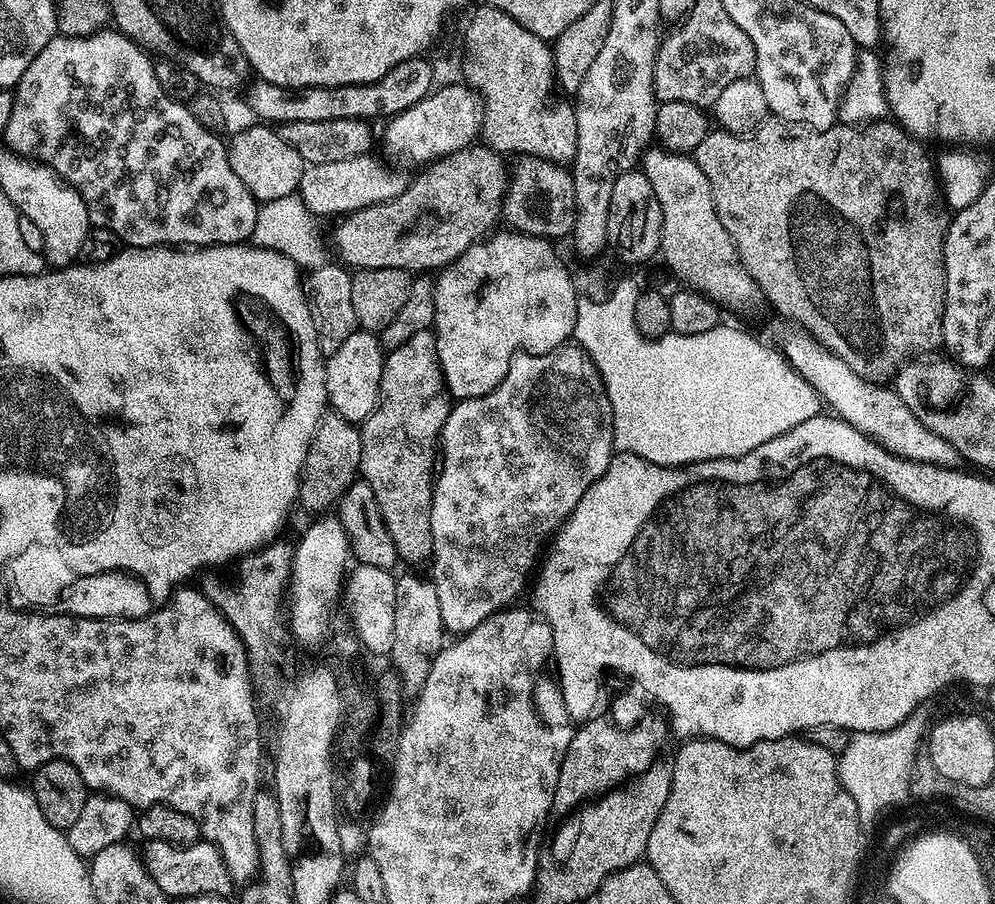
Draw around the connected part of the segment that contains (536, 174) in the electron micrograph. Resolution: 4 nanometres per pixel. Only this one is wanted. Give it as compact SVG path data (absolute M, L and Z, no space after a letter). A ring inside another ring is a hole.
M524 158L519 162L521 164L511 173L510 187L504 198L503 223L521 236L537 236L553 242L559 242L563 236L564 239L571 237L576 222L571 173L565 167L546 160Z

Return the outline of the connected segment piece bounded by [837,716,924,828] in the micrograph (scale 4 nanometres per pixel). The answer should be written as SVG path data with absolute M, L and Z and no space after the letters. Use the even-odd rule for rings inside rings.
M908 717L886 732L853 733L846 750L839 755L839 778L858 807L861 827L870 828L880 814L909 797L910 778L918 758L916 748L918 740L924 736L921 724L915 720L915 717Z

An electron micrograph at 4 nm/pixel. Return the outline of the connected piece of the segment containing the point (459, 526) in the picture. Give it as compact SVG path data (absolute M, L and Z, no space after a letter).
M575 342L566 343L562 345L561 348L555 348L552 352L538 354L537 356L530 354L529 352L519 353L510 362L510 366L506 370L506 374L502 378L502 382L494 390L490 390L484 396L470 398L469 400L462 400L451 405L448 417L444 423L444 428L440 431L440 442L438 445L438 471L434 477L434 483L432 486L432 513L430 514L430 534L432 535L432 555L430 557L432 572L430 571L430 579L432 585L438 590L438 602L442 606L442 622L449 633L456 632L455 634L467 634L473 632L479 624L486 622L491 615L507 609L509 605L513 603L511 600L516 600L523 594L524 587L526 587L526 592L526 589L530 584L530 577L533 575L534 569L537 567L538 561L541 559L542 553L545 551L544 543L546 543L547 540L549 543L550 537L553 533L563 527L566 521L568 521L568 516L574 510L574 506L578 506L578 502L582 502L582 494L586 494L586 490L590 490L590 486L594 486L594 482L598 482L598 478L602 478L604 476L604 472L608 469L608 463L611 462L613 455L614 445L612 443L612 407L610 406L610 398L604 389L604 383L600 377L599 370L594 366L592 359L584 353L583 348Z

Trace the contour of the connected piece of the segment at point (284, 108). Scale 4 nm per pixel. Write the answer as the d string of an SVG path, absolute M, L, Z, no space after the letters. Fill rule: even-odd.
M427 59L407 60L390 70L376 84L351 84L337 88L283 88L277 84L253 83L252 108L259 119L273 125L290 122L330 122L331 120L375 121L375 116L391 118L405 112L433 91L432 66Z

